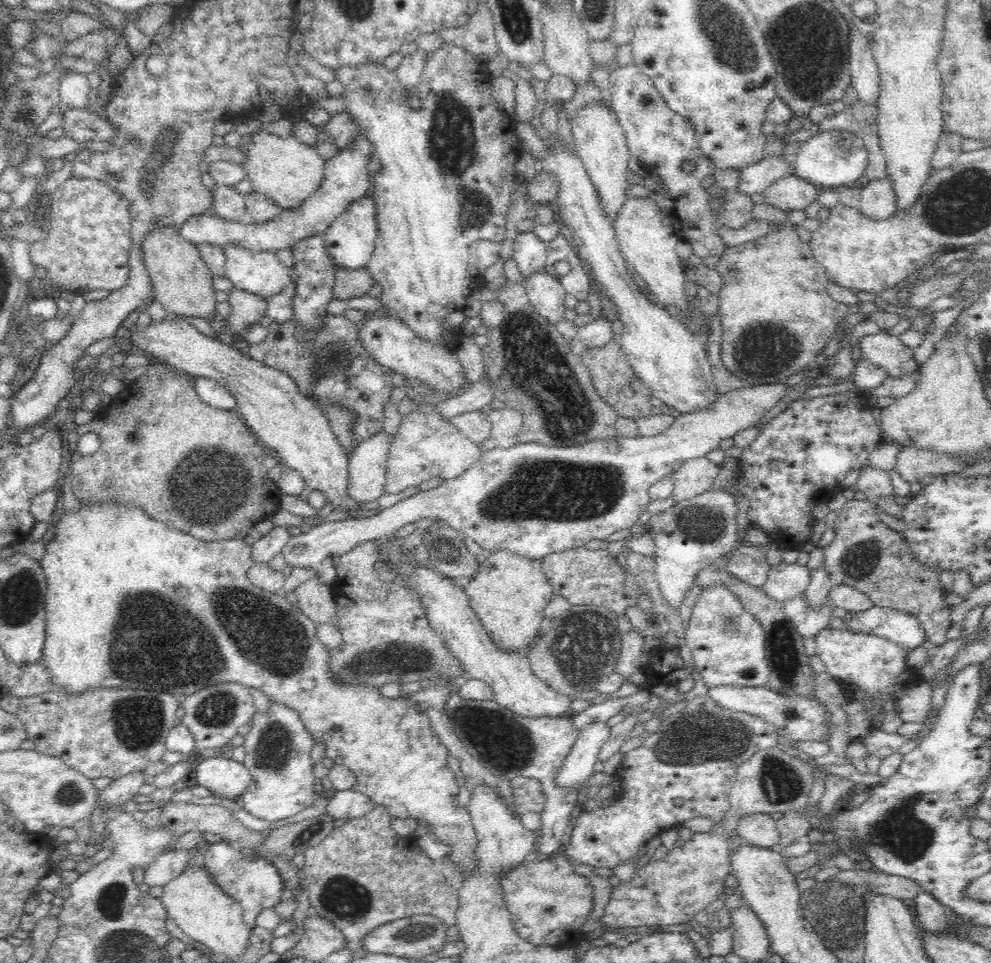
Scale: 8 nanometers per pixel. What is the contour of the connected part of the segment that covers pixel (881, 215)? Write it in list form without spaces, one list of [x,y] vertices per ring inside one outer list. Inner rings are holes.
[[[884,176],[861,188],[859,197],[860,213],[872,221],[891,218],[896,212],[896,199],[891,180]]]

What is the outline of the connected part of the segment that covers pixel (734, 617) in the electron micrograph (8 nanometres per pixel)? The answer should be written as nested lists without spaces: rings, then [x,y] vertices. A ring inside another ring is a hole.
[[[722,583],[703,589],[695,600],[686,624],[685,643],[690,648],[695,669],[708,689],[717,687],[768,687],[770,665],[766,658],[765,636],[762,625],[744,609],[742,601]]]

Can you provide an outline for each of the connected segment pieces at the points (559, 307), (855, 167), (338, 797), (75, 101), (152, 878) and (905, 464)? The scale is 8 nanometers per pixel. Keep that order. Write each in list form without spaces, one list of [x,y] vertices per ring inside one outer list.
[[[545,270],[525,278],[525,290],[533,309],[542,318],[556,324],[564,319],[565,291],[560,282]]]
[[[828,130],[801,142],[793,161],[794,172],[802,180],[817,185],[819,189],[836,189],[857,184],[864,176],[868,166],[868,150],[858,135],[848,131]]]
[[[355,788],[332,791],[328,796],[327,814],[334,819],[352,820],[366,816],[375,804],[365,794],[356,792]]]
[[[69,70],[62,74],[59,84],[59,102],[65,108],[83,108],[88,104],[90,90],[87,74],[80,70]]]
[[[192,850],[166,851],[158,855],[144,868],[143,883],[148,886],[164,886],[174,877],[180,876],[192,858]]]
[[[911,446],[903,448],[897,454],[897,463],[895,464],[898,474],[908,484],[919,482],[924,476],[957,473],[967,467],[951,454],[948,456],[931,450],[919,450],[919,448]]]

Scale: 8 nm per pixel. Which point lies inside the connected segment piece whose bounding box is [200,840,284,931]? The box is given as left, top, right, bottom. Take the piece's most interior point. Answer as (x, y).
(256, 885)

